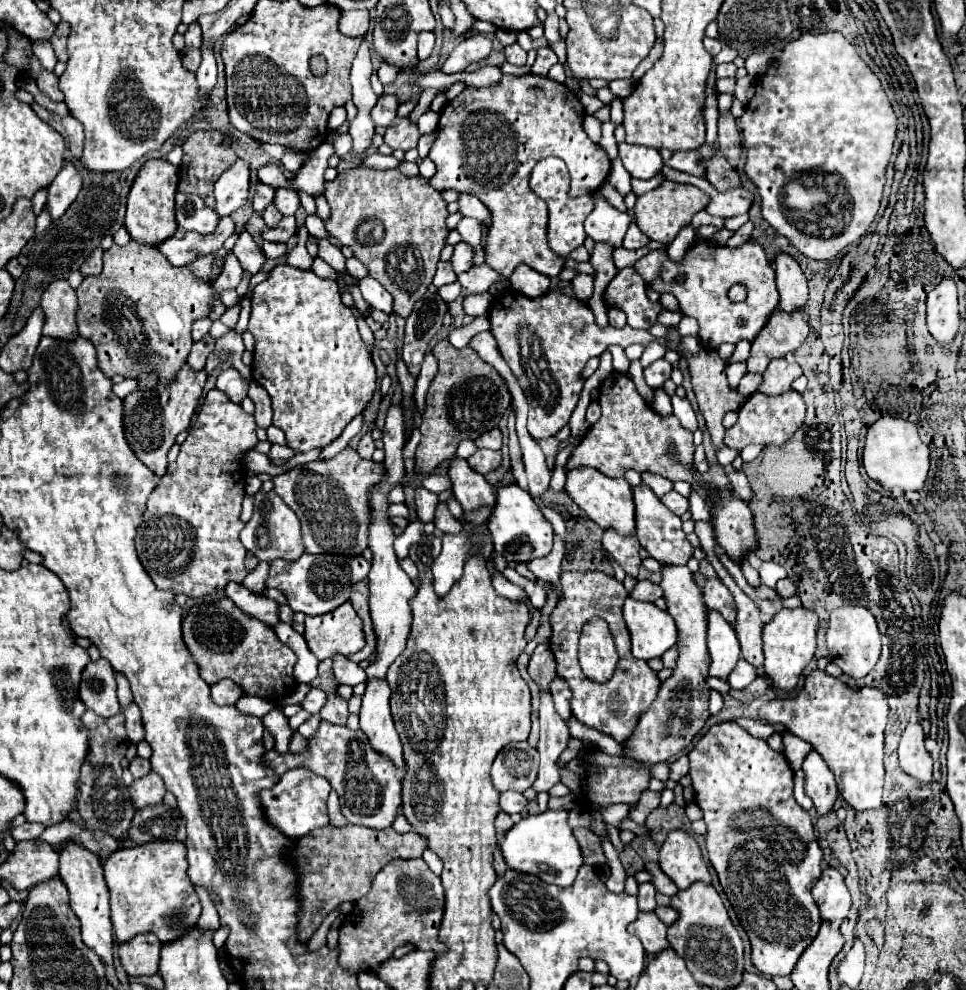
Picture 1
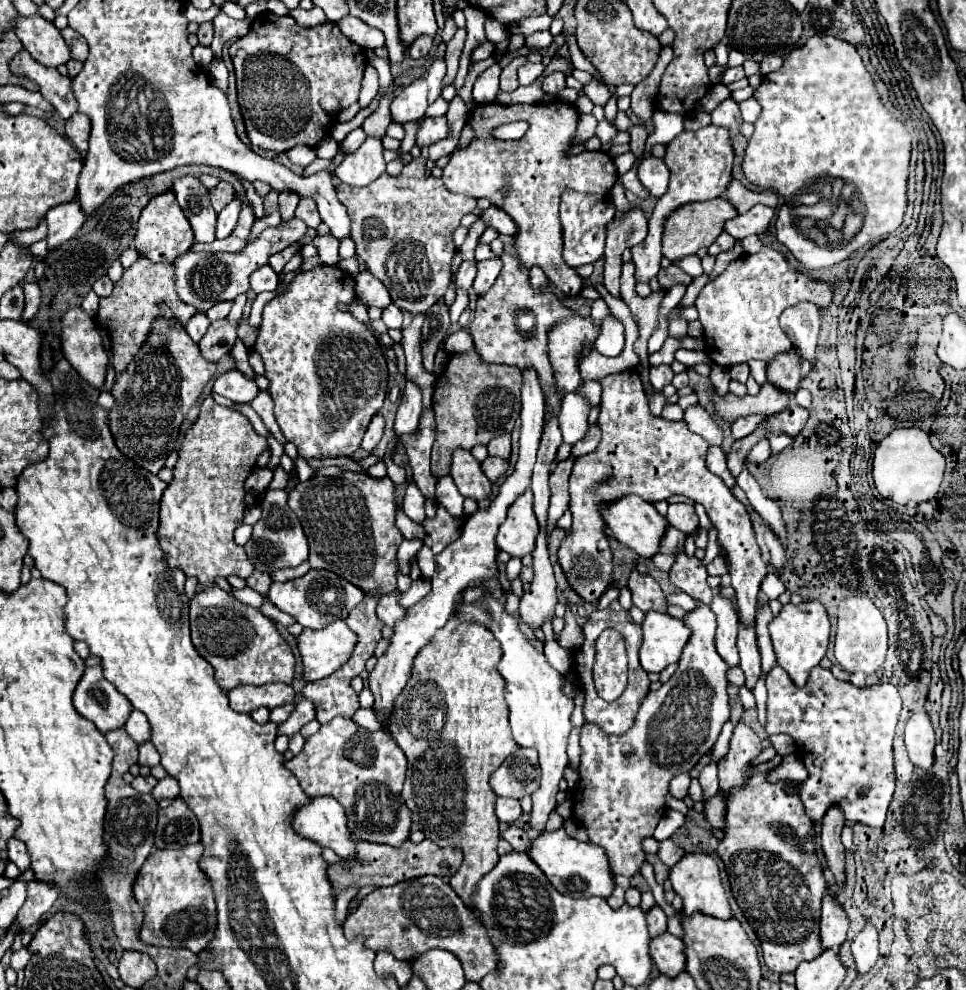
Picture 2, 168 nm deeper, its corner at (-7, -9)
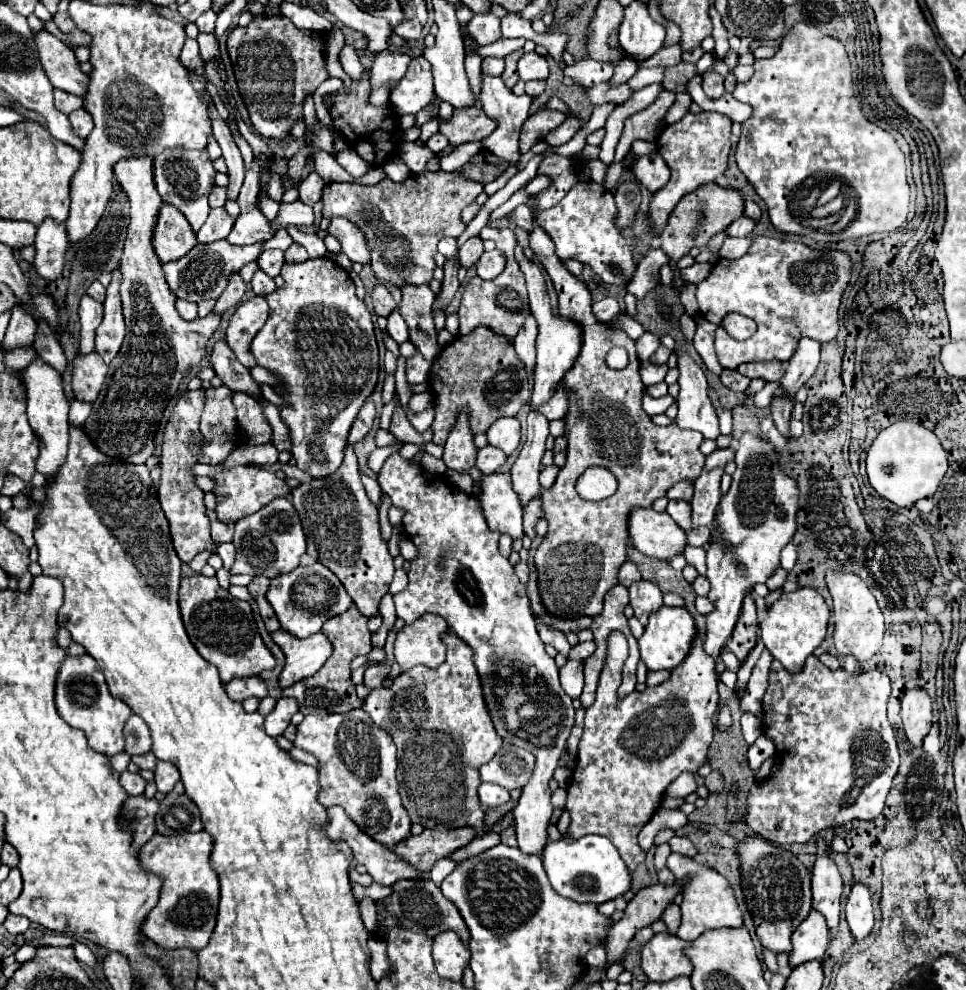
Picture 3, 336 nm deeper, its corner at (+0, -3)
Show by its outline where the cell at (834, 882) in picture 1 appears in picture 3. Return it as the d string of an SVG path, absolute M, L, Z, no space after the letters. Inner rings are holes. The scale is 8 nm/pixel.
M809 913L807 919L791 935L793 949L789 953L789 967L799 967L807 961L819 959L825 955L829 945L829 929L825 929L825 919L821 913Z

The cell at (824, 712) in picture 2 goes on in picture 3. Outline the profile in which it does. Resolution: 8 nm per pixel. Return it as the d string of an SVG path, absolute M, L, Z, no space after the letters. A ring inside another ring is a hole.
M809 655L803 669L799 673L789 673L779 661L773 661L771 671L769 671L769 687L767 693L763 697L763 735L769 737L775 743L775 757L781 763L779 771L763 781L759 781L755 787L749 789L747 795L747 803L741 809L739 821L743 821L753 833L769 839L775 845L789 845L789 843L807 843L811 837L815 837L819 831L829 829L829 827L841 827L845 823L851 823L853 819L875 819L877 815L881 815L883 807L885 807L885 797L891 789L891 781L897 773L899 767L899 751L897 751L897 741L895 741L895 733L887 721L887 699L891 693L891 681L885 673L881 671L867 671L861 675L849 675L845 669L837 669L831 671L827 669L815 655Z

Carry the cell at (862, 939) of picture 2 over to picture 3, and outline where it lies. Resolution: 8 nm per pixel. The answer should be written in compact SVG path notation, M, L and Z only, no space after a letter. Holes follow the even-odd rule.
M853 883L853 889L847 897L845 919L851 927L855 941L863 941L871 935L873 929L873 907L871 907L871 891L863 883Z

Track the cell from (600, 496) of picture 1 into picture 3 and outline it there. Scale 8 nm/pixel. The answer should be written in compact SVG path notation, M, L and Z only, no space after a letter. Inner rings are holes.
M635 509L629 515L629 539L647 557L663 561L683 555L687 547L685 531L667 513L653 509Z

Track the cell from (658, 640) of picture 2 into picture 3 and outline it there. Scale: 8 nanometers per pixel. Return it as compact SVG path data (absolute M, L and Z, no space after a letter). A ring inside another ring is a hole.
M661 607L657 613L649 617L649 625L639 639L639 649L641 649L641 659L645 661L647 669L651 671L661 671L661 669L675 669L685 661L689 655L691 643L697 637L697 625L691 613L685 607Z

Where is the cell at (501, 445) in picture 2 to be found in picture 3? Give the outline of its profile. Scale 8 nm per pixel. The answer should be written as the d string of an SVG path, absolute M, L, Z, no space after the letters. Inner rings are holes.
M501 417L497 419L489 431L487 431L489 445L503 449L507 455L511 455L521 441L521 425L517 417Z

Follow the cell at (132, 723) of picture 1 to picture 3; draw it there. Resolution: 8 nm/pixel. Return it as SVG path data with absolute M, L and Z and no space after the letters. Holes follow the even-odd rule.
M145 753L145 755L133 755L131 761L139 767L139 769L149 769L149 771L155 771L155 765L157 765L157 757L153 753Z

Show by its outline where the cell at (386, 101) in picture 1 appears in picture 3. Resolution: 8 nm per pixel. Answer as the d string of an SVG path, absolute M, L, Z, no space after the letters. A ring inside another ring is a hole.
M415 57L405 77L391 91L391 105L399 115L405 115L405 113L415 115L423 107L427 107L433 97L435 93L433 93L431 65L429 61L425 61L425 57Z

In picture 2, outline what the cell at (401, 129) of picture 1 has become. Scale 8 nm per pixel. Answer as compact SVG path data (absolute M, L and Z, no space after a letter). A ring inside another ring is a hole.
M422 117L416 121L418 133L416 133L416 147L430 147L434 141L440 141L448 133L446 117Z

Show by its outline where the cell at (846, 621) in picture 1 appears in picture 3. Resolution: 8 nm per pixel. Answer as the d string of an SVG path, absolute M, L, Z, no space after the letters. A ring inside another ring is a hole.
M827 571L825 573L825 581L829 587L829 593L833 597L833 619L835 619L835 633L833 633L833 641L835 641L835 649L841 655L853 655L859 661L867 661L871 659L883 641L883 613L871 593L871 589L865 585L865 581L855 575L855 573L847 573L847 571Z

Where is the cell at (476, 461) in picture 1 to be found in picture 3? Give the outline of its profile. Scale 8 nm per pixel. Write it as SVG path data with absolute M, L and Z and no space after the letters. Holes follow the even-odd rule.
M487 445L483 449L479 449L479 455L477 455L477 467L481 469L483 475L489 475L489 473L495 473L503 463L505 463L507 455L493 447L493 445Z

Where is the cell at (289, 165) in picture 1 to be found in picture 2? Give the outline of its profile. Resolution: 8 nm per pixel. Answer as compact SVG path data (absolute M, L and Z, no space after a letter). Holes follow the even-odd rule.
M296 145L296 147L292 147L286 155L288 155L288 159L290 159L292 165L302 167L302 169L306 169L306 167L316 159L314 149L312 149L312 147L304 147L304 145Z

